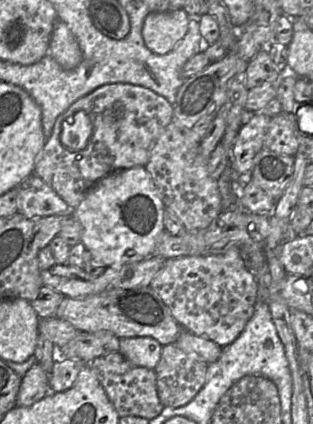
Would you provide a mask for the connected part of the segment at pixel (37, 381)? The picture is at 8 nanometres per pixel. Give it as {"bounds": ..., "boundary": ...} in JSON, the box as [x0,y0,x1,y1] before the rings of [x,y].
{"bounds":[16,362,59,407],"boundary":[[[36,362],[22,378],[19,392],[16,399],[16,406],[17,407],[31,406],[34,403],[46,397],[50,393],[59,393],[59,392],[51,391],[49,386],[49,375],[42,369],[39,363]]]}

